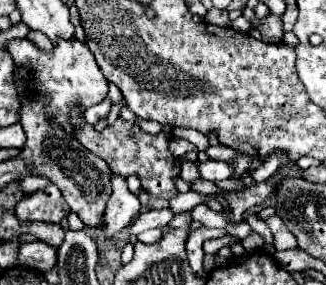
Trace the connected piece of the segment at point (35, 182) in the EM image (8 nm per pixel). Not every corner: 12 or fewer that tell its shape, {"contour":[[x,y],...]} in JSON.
{"contour":[[43,176],[21,178],[25,192],[45,190],[51,182]]}

